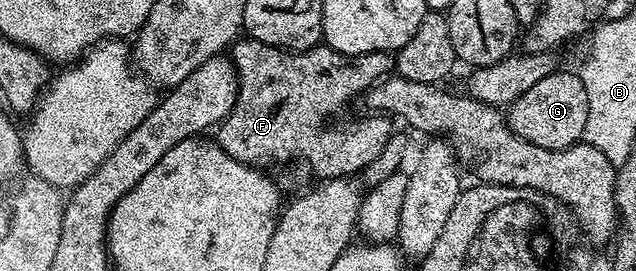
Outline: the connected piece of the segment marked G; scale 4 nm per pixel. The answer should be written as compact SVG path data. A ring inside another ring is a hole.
M558 71L539 79L535 87L523 91L507 109L507 128L515 135L535 143L535 147L566 149L578 144L587 127L587 91L576 72Z

